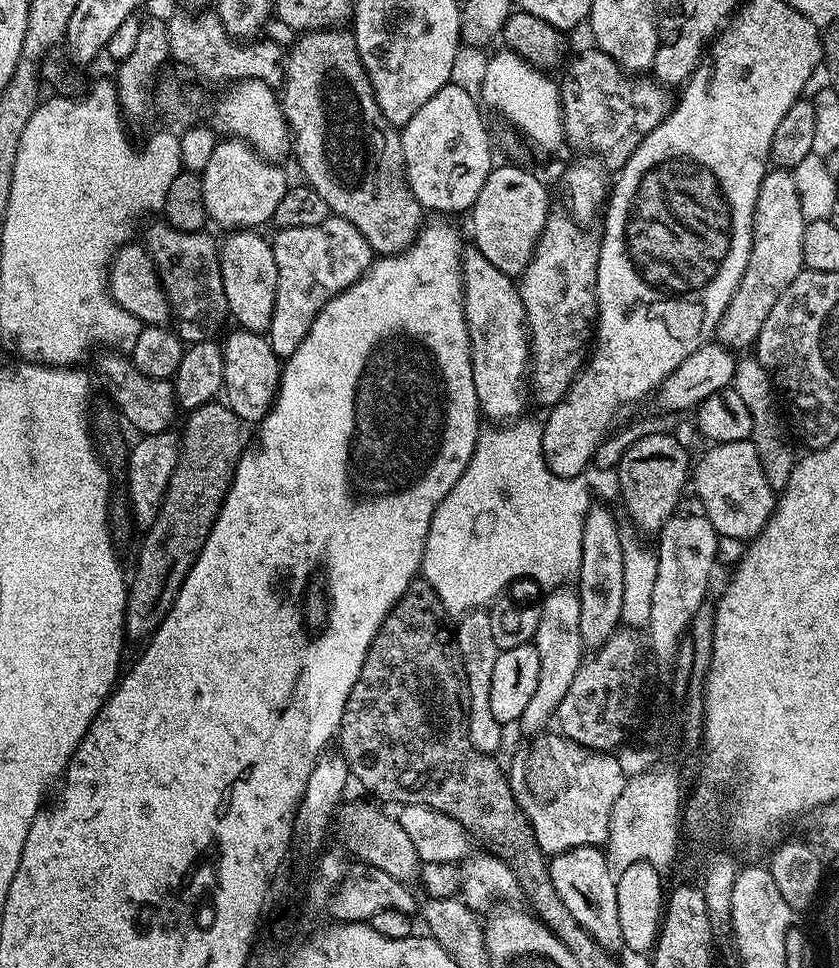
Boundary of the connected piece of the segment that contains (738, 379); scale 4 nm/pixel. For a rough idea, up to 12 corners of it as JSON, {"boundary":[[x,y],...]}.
{"boundary":[[755,355],[731,387],[746,402],[766,478],[783,489],[798,452],[776,409],[778,389]]}

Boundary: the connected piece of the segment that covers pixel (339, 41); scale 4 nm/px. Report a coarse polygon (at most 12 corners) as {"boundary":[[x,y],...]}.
{"boundary":[[340,26],[279,93],[303,179],[373,253],[420,235],[401,133]]}

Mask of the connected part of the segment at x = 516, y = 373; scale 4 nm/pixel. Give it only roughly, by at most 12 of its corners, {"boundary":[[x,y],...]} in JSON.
{"boundary":[[460,262],[480,411],[523,417],[530,333],[517,285]]}

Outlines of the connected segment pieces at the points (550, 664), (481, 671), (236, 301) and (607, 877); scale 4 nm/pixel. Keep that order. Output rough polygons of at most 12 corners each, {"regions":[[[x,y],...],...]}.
{"regions":[[[553,587],[534,641],[538,690],[522,717],[553,719],[586,652],[580,598]],[[490,611],[454,624],[470,740],[499,753],[505,729],[490,710],[500,648]],[[256,230],[219,245],[231,319],[267,333],[278,262]],[[605,853],[551,857],[554,890],[578,926],[621,947],[617,877]]]}

